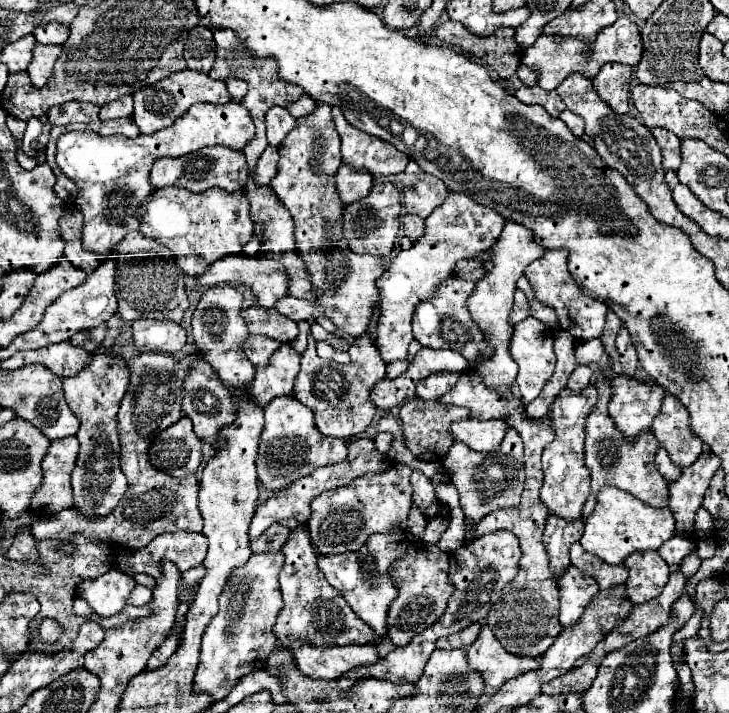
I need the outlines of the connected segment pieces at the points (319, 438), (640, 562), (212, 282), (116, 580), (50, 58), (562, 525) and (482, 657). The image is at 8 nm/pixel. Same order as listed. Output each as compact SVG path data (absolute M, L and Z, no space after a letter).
M293 396L275 398L265 408L265 426L259 438L259 456L257 456L257 478L259 482L271 490L283 490L293 484L297 478L311 474L319 466L329 466L343 462L347 458L345 440L323 436L313 420L313 412L297 402Z
M653 550L631 554L625 560L625 566L629 568L625 590L633 604L641 604L659 596L671 574L669 566Z
M225 256L217 260L201 278L197 278L203 286L217 286L217 284L247 284L257 296L257 302L265 308L273 308L277 300L289 294L289 278L283 264L269 258L253 258L253 256Z
M109 570L109 574L103 574L93 582L77 584L75 596L87 600L95 614L113 616L127 604L127 598L133 592L135 584L137 582L131 576L119 570Z
M35 44L33 48L33 60L27 66L27 74L31 76L33 86L45 86L49 80L49 74L53 70L53 64L57 62L61 54L61 46L45 46L45 44Z
M549 516L545 534L543 534L543 544L549 554L549 564L553 574L561 574L561 570L569 568L569 548L571 544L579 542L583 536L583 520L573 520L567 522L559 516Z
M489 626L481 628L479 638L469 646L469 666L477 668L485 680L487 686L499 688L507 680L537 670L539 662L529 656L513 656L505 652L505 648L497 642L493 632L489 632Z

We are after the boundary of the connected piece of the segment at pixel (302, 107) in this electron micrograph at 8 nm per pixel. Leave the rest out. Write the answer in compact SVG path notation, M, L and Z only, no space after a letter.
M303 94L299 100L289 102L289 104L287 104L287 110L289 110L289 114L293 114L295 118L301 118L301 116L311 114L311 112L315 110L315 106L317 106L317 102L311 100L307 94Z

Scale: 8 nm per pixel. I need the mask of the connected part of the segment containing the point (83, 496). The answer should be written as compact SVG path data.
M99 348L93 354L91 366L87 366L81 374L63 380L65 400L81 422L81 428L77 432L81 450L77 456L75 470L71 474L73 508L91 520L107 516L119 504L127 490L127 478L119 468L117 410L129 384L129 368L125 364L125 358L121 356L115 358L119 360L119 364L111 366L111 360L113 358L107 354L107 350Z

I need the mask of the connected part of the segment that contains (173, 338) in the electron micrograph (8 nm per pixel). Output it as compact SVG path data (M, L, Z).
M137 320L135 324L135 346L139 352L153 350L163 354L179 352L187 344L187 330L171 320Z

